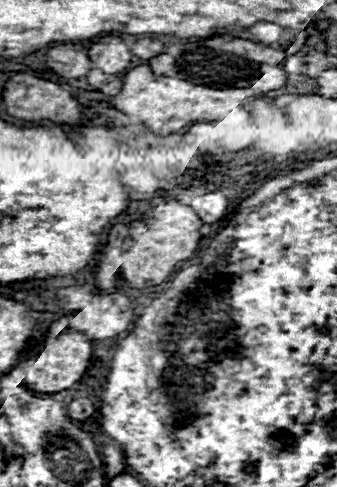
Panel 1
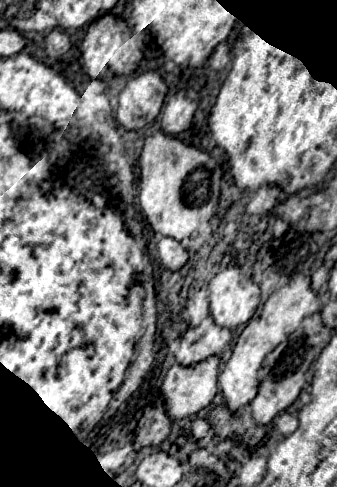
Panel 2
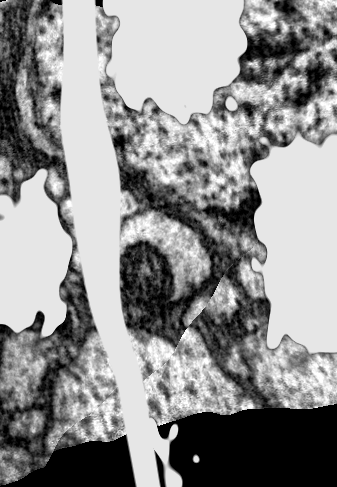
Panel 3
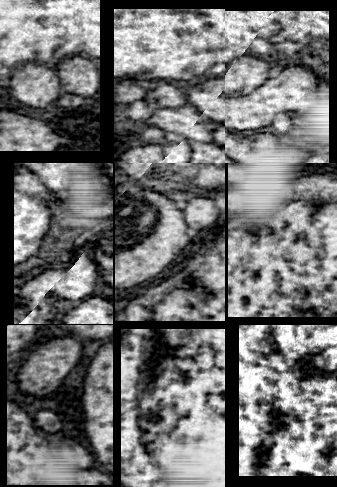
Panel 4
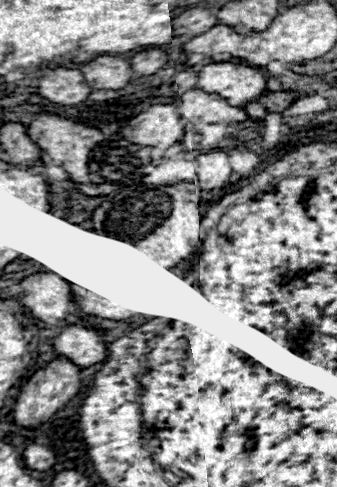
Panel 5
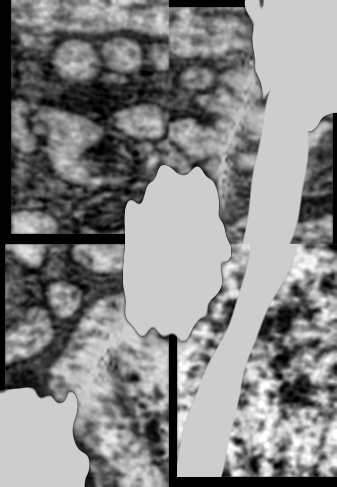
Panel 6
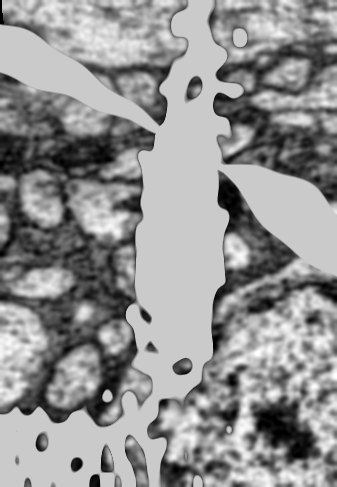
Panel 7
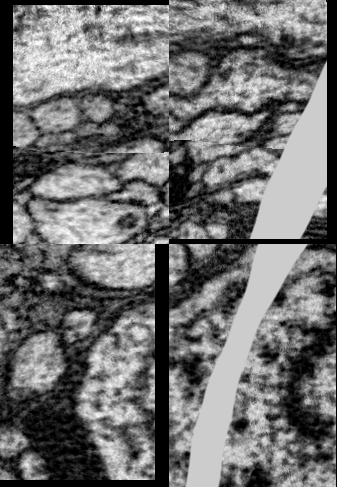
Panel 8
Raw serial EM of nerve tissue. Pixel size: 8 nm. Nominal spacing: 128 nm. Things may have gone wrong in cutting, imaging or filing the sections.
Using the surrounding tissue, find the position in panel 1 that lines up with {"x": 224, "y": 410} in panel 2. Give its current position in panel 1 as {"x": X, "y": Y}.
{"x": 309, "y": 73}

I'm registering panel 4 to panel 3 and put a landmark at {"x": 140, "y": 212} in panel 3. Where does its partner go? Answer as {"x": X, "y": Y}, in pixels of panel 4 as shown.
{"x": 179, "y": 231}

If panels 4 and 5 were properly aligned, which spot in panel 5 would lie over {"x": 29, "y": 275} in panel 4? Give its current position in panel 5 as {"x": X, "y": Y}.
{"x": 27, "y": 283}

